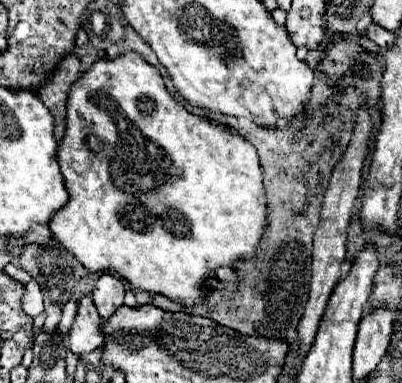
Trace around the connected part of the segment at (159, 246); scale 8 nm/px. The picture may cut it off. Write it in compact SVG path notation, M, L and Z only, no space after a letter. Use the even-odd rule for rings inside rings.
M126 52L114 60L102 58L98 60L90 70L82 74L82 78L70 88L68 96L68 114L66 114L66 136L58 148L58 162L60 170L64 174L64 184L70 194L70 202L60 208L58 216L50 220L50 230L58 242L64 244L64 248L90 272L116 272L124 280L130 282L132 288L162 294L168 300L180 302L184 306L194 306L202 304L204 298L208 296L208 284L206 280L210 278L210 272L214 272L220 266L236 266L238 260L252 258L254 252L258 250L258 244L264 236L264 228L268 226L268 202L266 202L266 190L264 190L264 174L260 166L260 158L256 148L244 140L242 136L233 128L219 124L208 119L202 120L170 96L170 92L164 86L162 74L158 72L156 66L148 64L140 54L136 52ZM94 134L102 144L102 152L92 152L90 146L86 144L86 136Z

